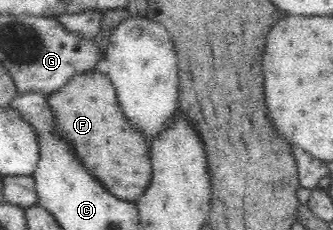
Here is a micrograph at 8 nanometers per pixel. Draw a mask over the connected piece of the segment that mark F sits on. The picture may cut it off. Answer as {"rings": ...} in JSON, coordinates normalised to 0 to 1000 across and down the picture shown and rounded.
{"rings":[[[255,309],[210,335],[183,391],[141,426],[141,443],[165,496],[171,583],[207,617],[255,730],[333,848],[396,883],[411,870],[453,791],[447,635],[375,522],[351,452],[345,378],[315,309]]]}

